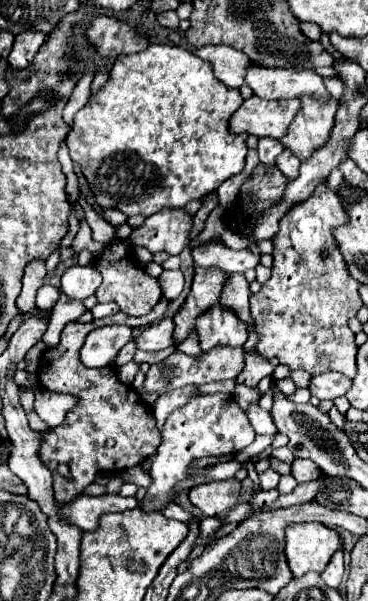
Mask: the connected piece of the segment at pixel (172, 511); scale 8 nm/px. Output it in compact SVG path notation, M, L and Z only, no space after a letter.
M175 502L169 503L167 506L165 506L165 508L163 508L163 510L160 510L160 512L166 518L179 520L185 523L188 523L189 521L195 518L192 514L185 511Z

